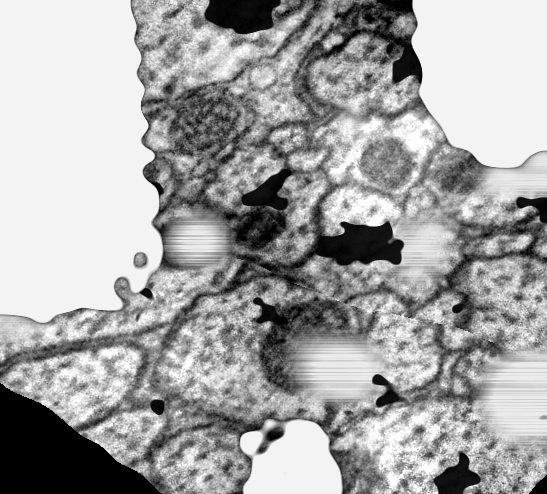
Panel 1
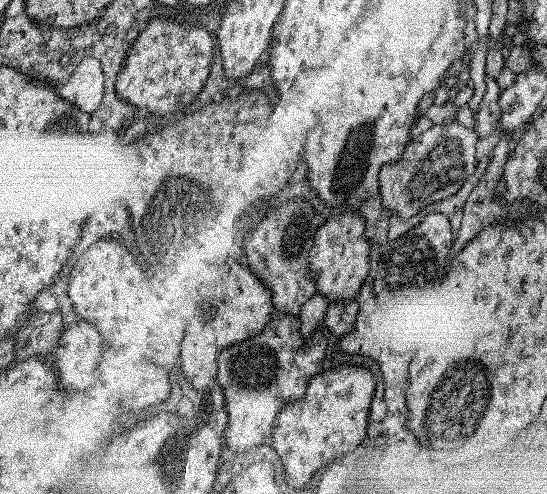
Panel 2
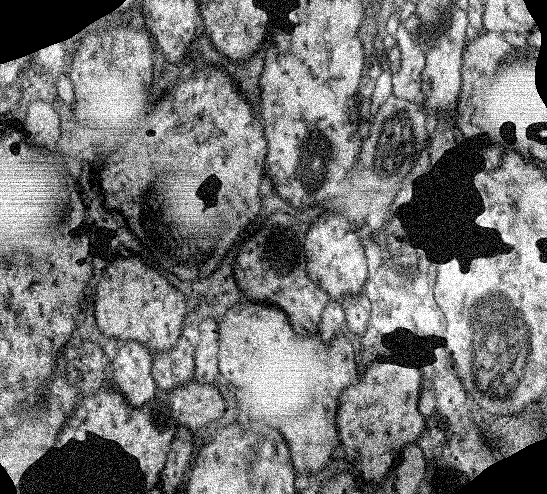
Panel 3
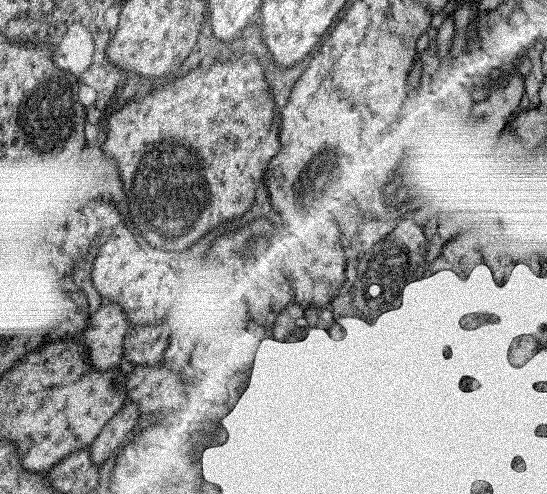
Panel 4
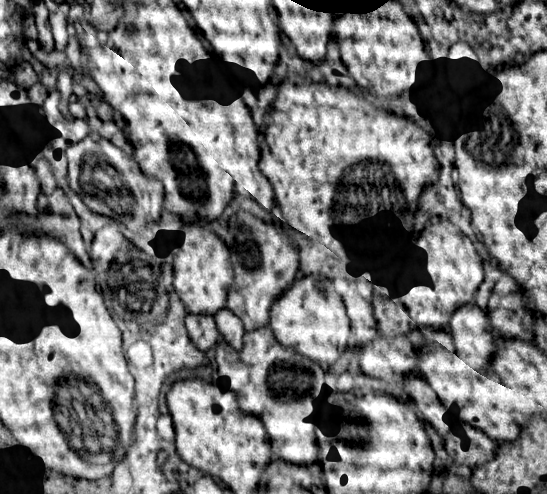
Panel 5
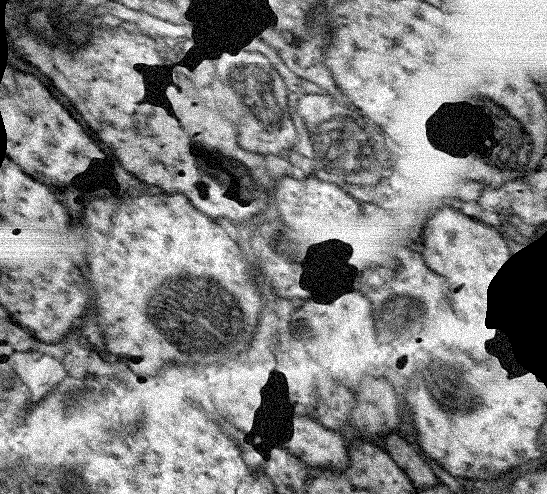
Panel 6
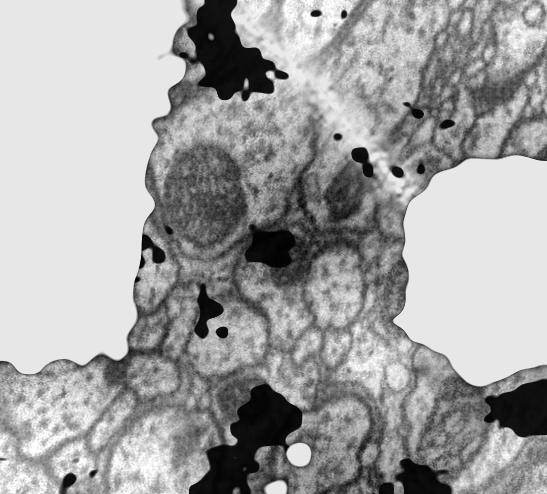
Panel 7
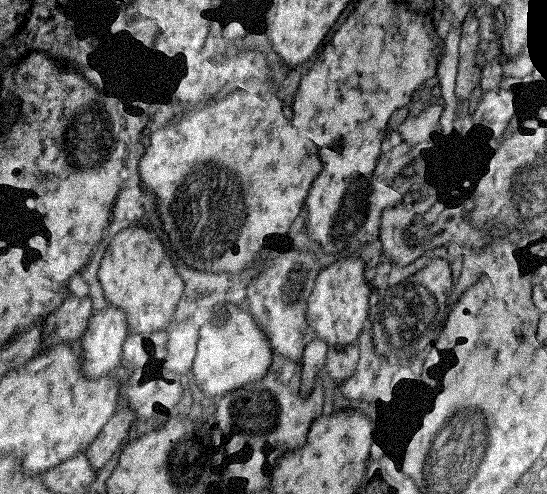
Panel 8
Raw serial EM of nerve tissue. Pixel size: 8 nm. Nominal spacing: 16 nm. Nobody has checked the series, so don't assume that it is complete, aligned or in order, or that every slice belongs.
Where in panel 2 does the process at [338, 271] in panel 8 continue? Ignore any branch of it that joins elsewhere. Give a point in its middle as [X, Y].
[340, 261]

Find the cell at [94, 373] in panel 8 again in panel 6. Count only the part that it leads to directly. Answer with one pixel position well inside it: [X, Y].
[319, 446]

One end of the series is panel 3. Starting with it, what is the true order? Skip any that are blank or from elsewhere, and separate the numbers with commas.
3, 7, 4, 1, 5, 2, 6, 8

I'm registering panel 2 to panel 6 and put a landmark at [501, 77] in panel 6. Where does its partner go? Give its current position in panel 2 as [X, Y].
[512, 404]

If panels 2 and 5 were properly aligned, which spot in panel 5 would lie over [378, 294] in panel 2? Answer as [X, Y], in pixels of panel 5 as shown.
[165, 309]

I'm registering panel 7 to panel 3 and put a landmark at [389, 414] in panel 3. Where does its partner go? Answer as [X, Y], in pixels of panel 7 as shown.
[328, 451]

